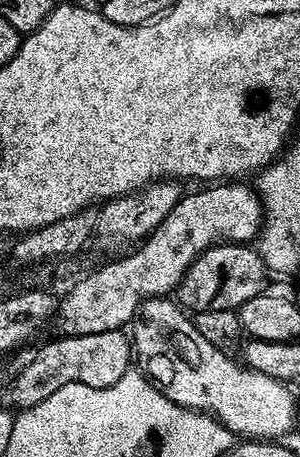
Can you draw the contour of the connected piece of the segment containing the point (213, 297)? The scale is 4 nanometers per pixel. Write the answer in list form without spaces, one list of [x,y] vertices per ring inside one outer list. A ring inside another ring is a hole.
[[[223,241],[215,243],[184,273],[176,292],[176,299],[183,308],[195,311],[211,311],[212,309],[224,309],[225,311],[237,311],[252,297],[263,294],[267,290],[266,275],[268,268],[265,260],[258,254],[253,246],[241,243]]]

